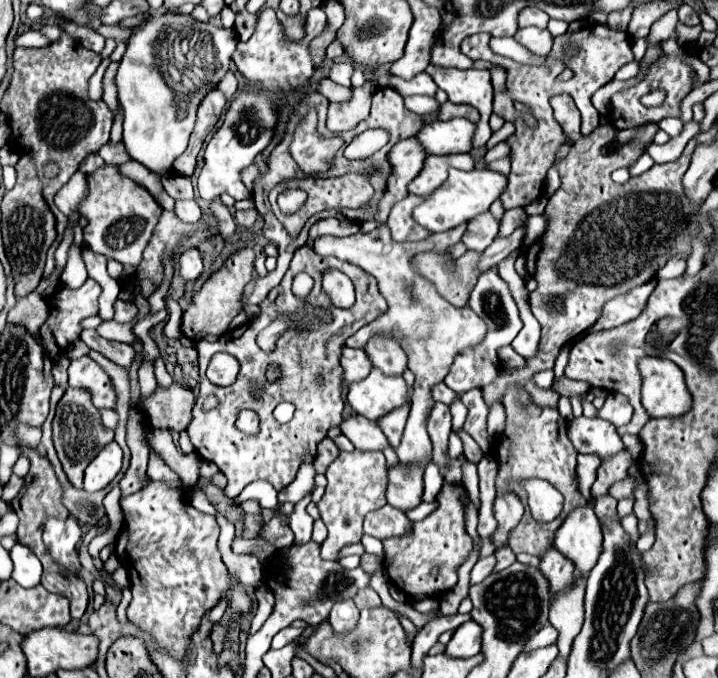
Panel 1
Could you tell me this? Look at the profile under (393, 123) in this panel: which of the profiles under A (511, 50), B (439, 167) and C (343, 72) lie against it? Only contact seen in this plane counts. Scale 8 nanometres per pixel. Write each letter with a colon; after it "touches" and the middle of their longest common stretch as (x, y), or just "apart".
A: apart
B: apart
C: apart

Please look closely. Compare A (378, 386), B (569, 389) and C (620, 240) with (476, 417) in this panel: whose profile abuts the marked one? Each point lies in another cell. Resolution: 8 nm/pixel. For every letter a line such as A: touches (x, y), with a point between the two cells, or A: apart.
A: apart
B: apart
C: touches (483, 399)

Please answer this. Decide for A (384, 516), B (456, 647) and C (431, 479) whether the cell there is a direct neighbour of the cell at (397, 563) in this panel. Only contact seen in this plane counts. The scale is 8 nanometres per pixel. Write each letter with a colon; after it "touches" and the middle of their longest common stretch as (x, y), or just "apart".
A: touches (399, 535)
B: apart
C: touches (440, 489)

